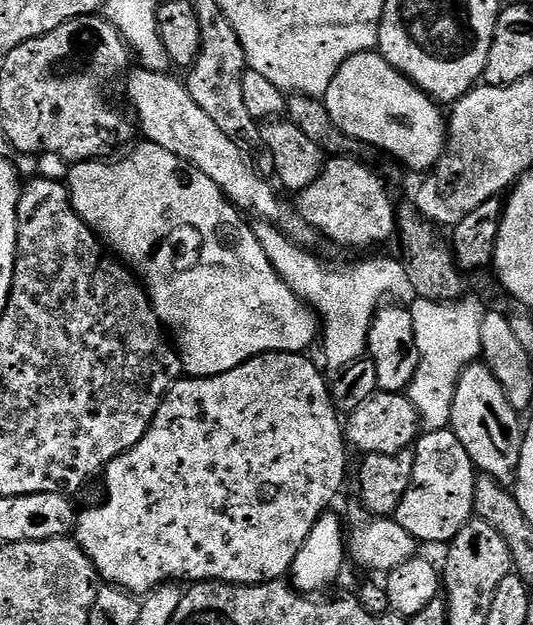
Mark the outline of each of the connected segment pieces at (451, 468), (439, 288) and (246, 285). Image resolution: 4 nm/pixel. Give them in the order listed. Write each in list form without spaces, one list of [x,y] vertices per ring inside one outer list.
[[[450,428],[423,433],[412,451],[415,458],[413,478],[394,519],[419,543],[448,544],[475,515],[478,471]]]
[[[415,203],[400,204],[395,213],[395,229],[402,246],[402,261],[406,273],[414,287],[416,296],[421,300],[434,302],[453,302],[465,295],[465,277],[456,267],[451,245],[440,240],[439,227],[420,213]]]
[[[150,141],[137,143],[126,158],[114,162],[95,160],[75,163],[71,168],[70,178],[67,184],[77,214],[83,218],[89,227],[94,230],[102,242],[139,278],[147,293],[153,310],[155,310],[164,328],[172,337],[175,350],[181,360],[183,373],[189,378],[204,378],[220,375],[245,363],[252,357],[272,352],[305,353],[306,349],[320,334],[320,322],[317,315],[299,299],[292,290],[282,281],[275,268],[270,264],[266,253],[261,248],[254,232],[252,224],[243,216],[235,204],[221,191],[213,180],[200,172],[194,164],[178,157],[177,155],[154,145]]]

